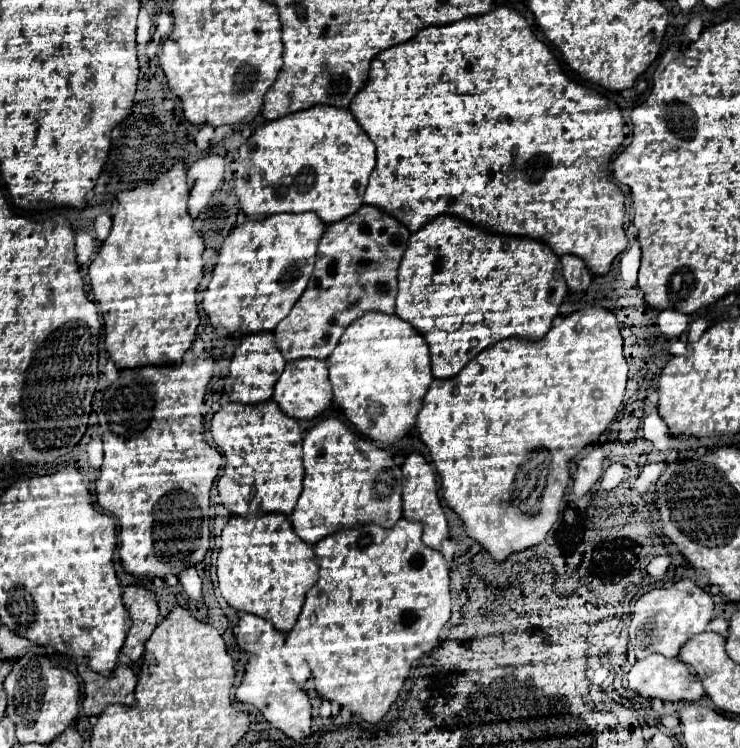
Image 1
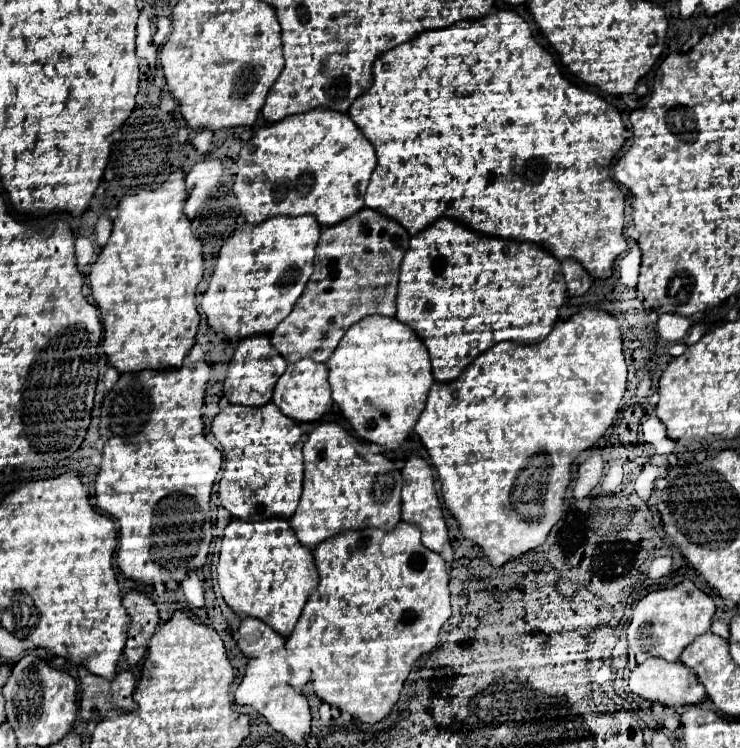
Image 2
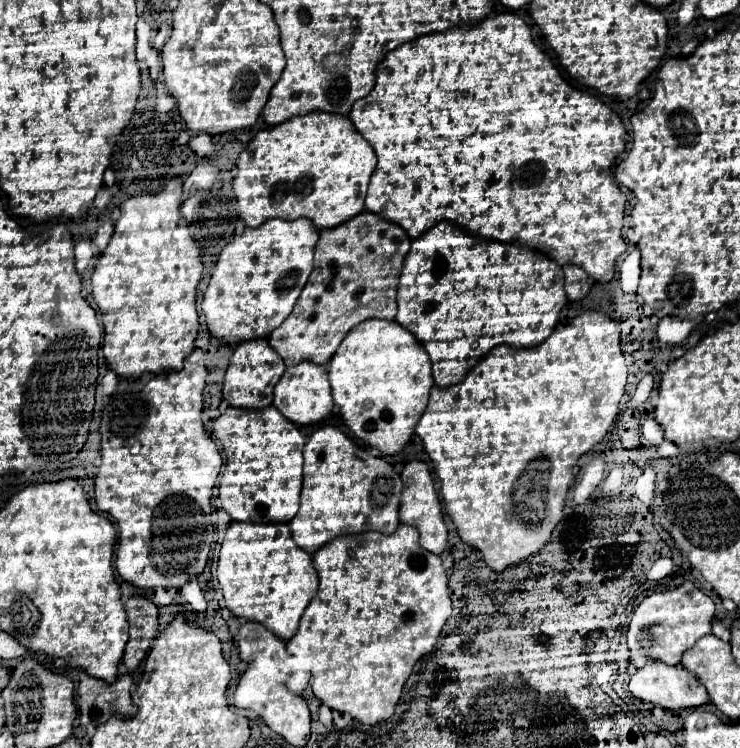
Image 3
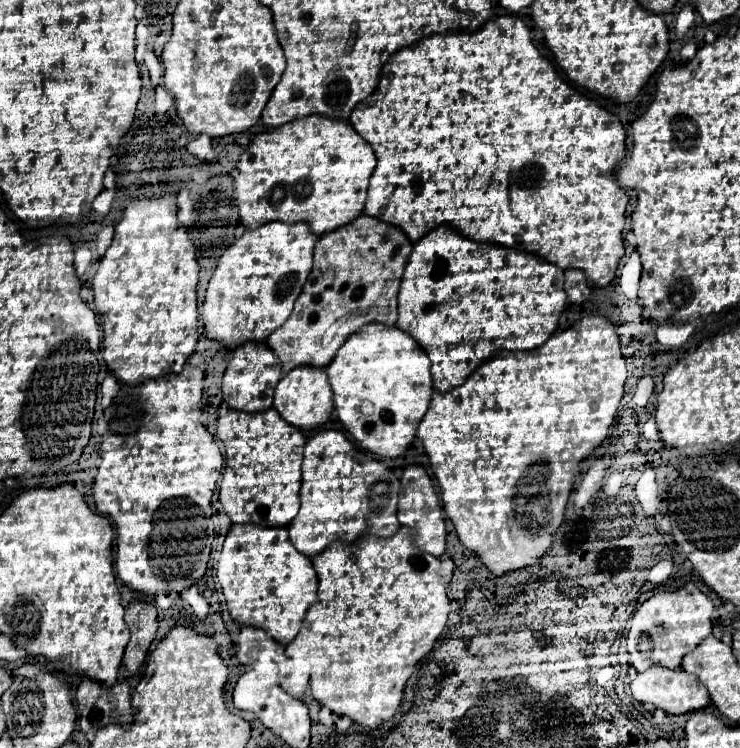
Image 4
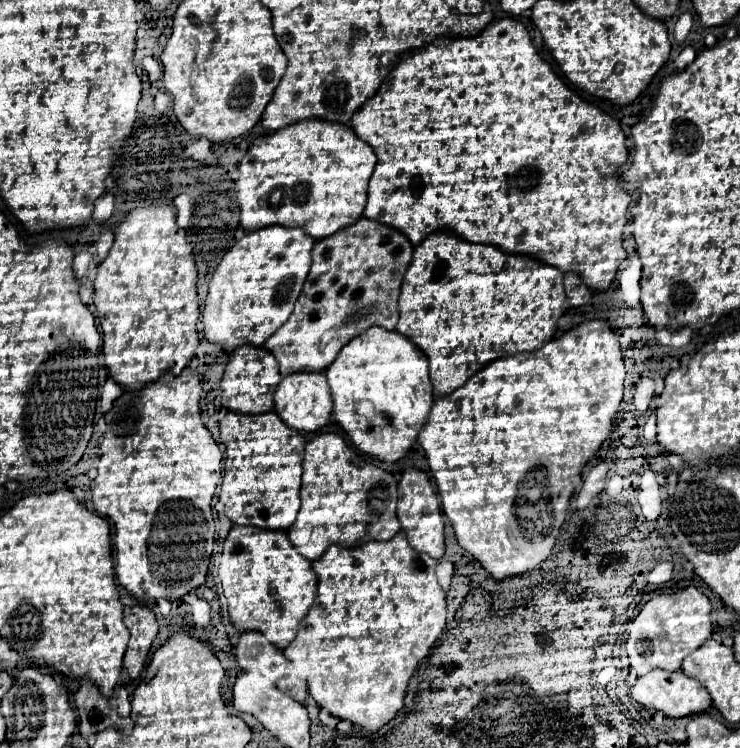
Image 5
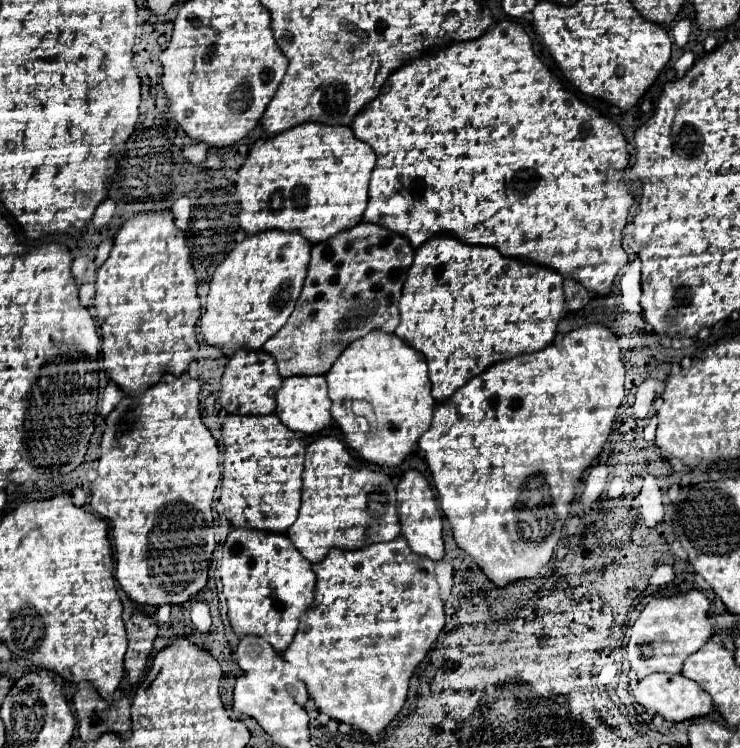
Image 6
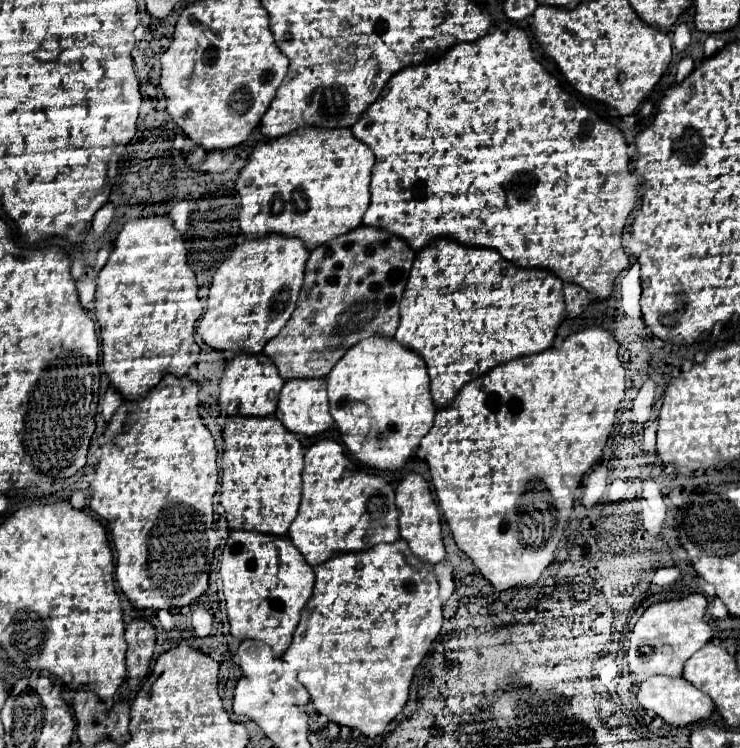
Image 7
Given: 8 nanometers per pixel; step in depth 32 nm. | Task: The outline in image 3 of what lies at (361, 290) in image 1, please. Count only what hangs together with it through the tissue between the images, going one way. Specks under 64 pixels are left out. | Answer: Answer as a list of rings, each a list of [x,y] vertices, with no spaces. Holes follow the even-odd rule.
[[[366,210],[336,228],[322,230],[316,244],[314,270],[300,300],[296,300],[296,308],[268,336],[270,346],[284,364],[298,364],[300,360],[326,364],[352,326],[368,318],[394,320],[396,288],[408,248],[410,236],[404,228]]]

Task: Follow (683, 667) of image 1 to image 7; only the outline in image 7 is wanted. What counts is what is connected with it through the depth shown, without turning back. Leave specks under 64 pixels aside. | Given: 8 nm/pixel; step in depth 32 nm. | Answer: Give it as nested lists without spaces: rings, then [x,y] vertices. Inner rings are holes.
[[[652,676],[652,678],[644,680],[638,686],[636,698],[638,698],[642,708],[652,710],[656,716],[660,716],[666,724],[670,724],[674,728],[706,720],[712,714],[712,710],[714,710],[712,698],[708,694],[700,692],[692,682],[688,682],[682,676],[678,676],[678,678],[672,678],[672,676]]]

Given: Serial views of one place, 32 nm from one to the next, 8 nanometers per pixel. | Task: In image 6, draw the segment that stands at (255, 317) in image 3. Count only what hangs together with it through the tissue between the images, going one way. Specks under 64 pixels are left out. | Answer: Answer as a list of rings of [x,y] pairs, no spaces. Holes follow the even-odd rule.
[[[278,228],[246,236],[238,242],[210,280],[206,310],[200,318],[204,340],[230,352],[238,348],[260,350],[286,324],[294,310],[308,272],[310,248],[310,240],[300,232]]]

